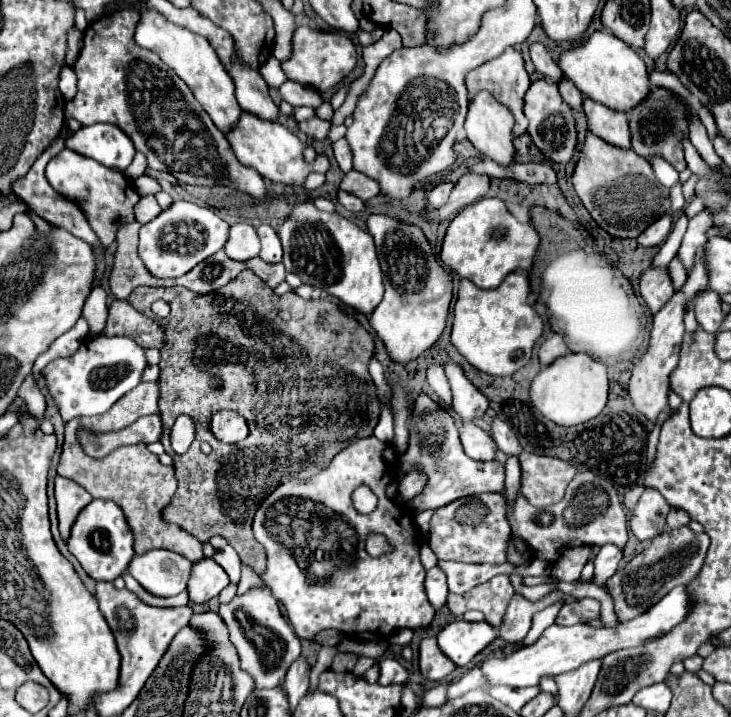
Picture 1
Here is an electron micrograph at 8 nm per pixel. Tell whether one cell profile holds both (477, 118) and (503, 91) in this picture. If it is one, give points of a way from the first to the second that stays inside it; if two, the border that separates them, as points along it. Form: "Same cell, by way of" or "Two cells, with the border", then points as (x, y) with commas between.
Two cells, with the border (471, 98), (478, 91), (485, 89), (493, 95), (493, 98), (497, 99), (497, 102), (506, 106), (506, 109), (512, 113), (514, 118), (513, 137)

